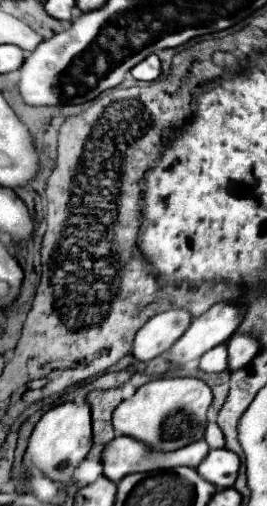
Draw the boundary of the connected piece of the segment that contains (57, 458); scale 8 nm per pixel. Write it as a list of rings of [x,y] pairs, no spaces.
[[[66,401],[62,405],[52,407],[48,413],[42,415],[42,419],[36,423],[34,433],[28,443],[28,459],[30,465],[36,467],[40,473],[48,475],[52,481],[66,483],[78,463],[88,455],[92,447],[92,409],[88,401],[76,403]]]

